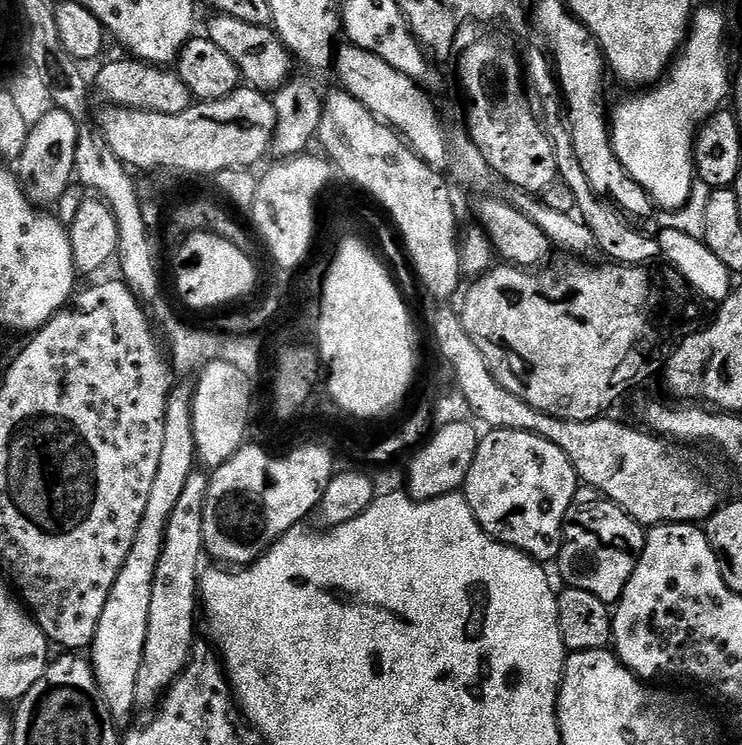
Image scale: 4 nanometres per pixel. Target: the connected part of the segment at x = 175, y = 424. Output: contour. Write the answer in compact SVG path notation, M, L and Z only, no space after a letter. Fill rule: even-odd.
M178 384L168 396L166 418L163 420L161 461L158 462L158 471L154 474L150 494L147 495L146 510L143 511L142 520L135 531L134 543L127 554L126 562L123 563L122 570L119 571L118 578L107 596L92 645L88 649L99 694L112 716L113 723L116 724L126 721L138 702L134 691L137 686L138 666L142 662L145 650L153 576L156 573L158 558L161 557L169 516L177 505L189 474L194 470L195 453L192 390L189 385L186 387Z

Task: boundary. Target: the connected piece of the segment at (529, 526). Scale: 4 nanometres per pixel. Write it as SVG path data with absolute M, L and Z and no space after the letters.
M498 428L487 434L489 436L480 436L480 445L474 454L470 474L466 474L466 482L462 489L462 495L466 498L474 518L487 536L525 552L537 562L555 561L560 555L564 537L566 510L578 487L578 477L570 458L566 458L566 454L558 450L554 442L529 432Z

